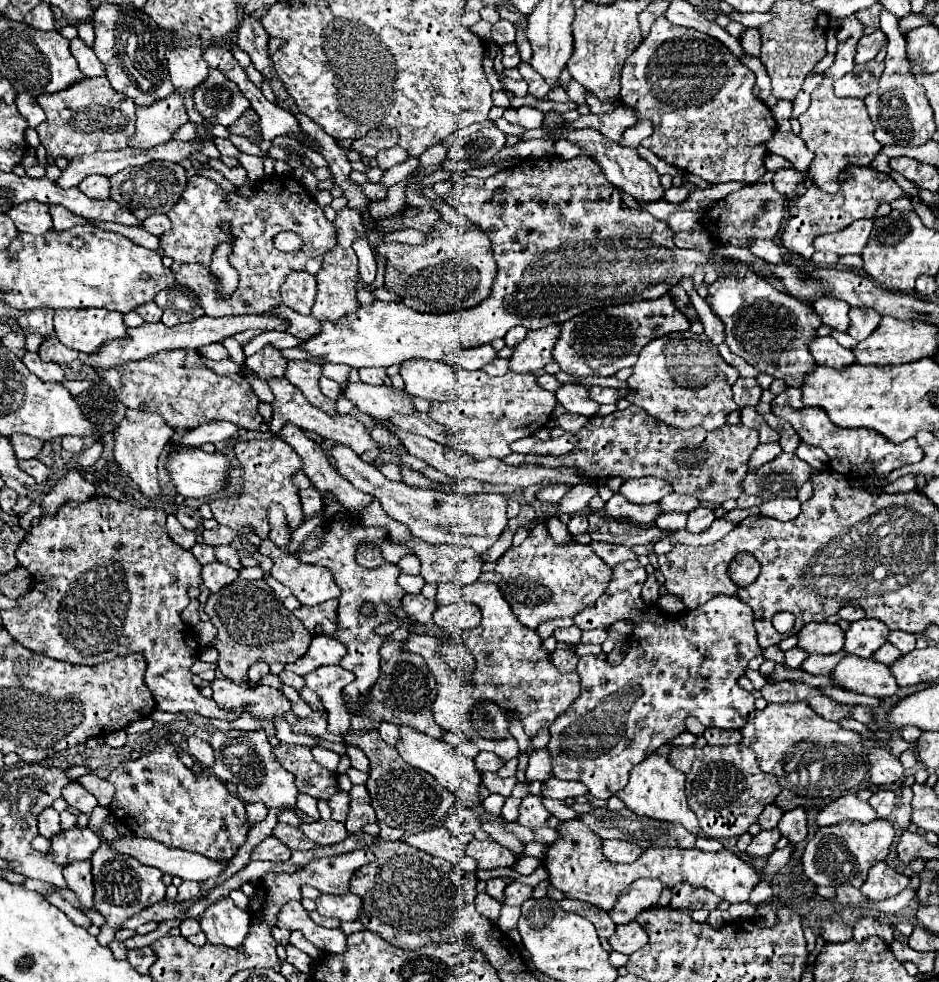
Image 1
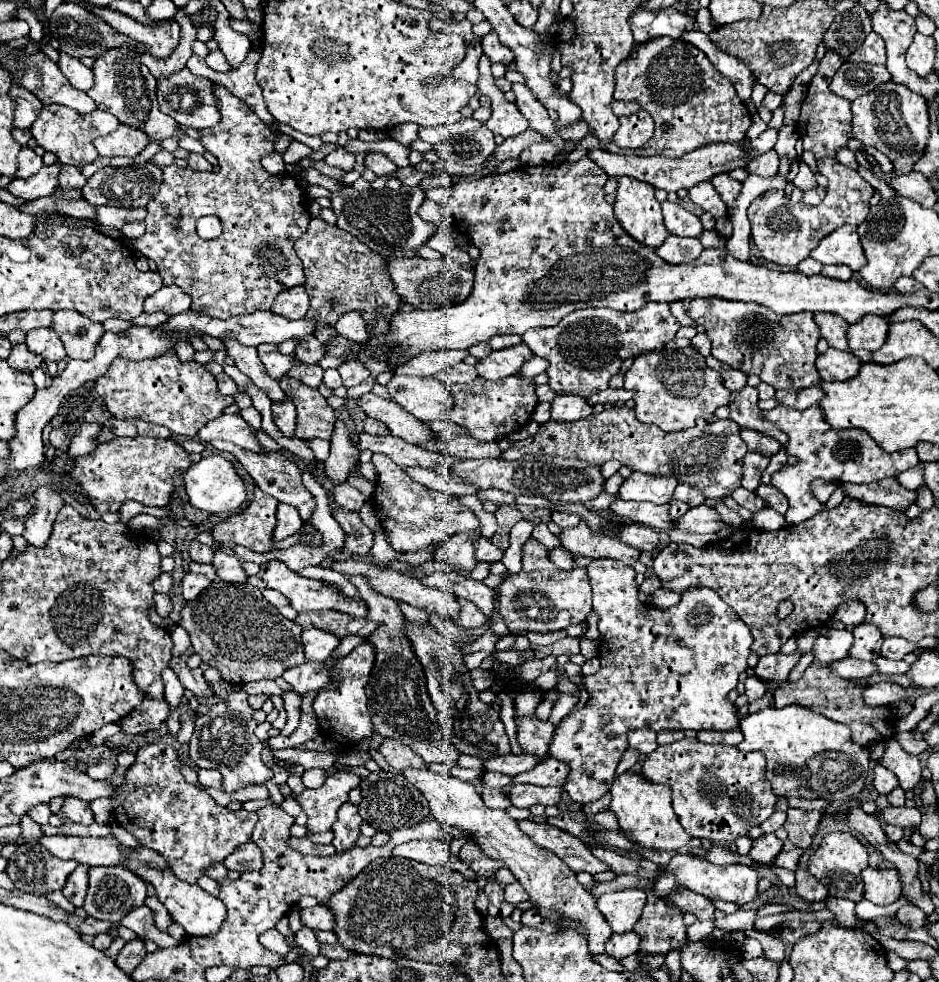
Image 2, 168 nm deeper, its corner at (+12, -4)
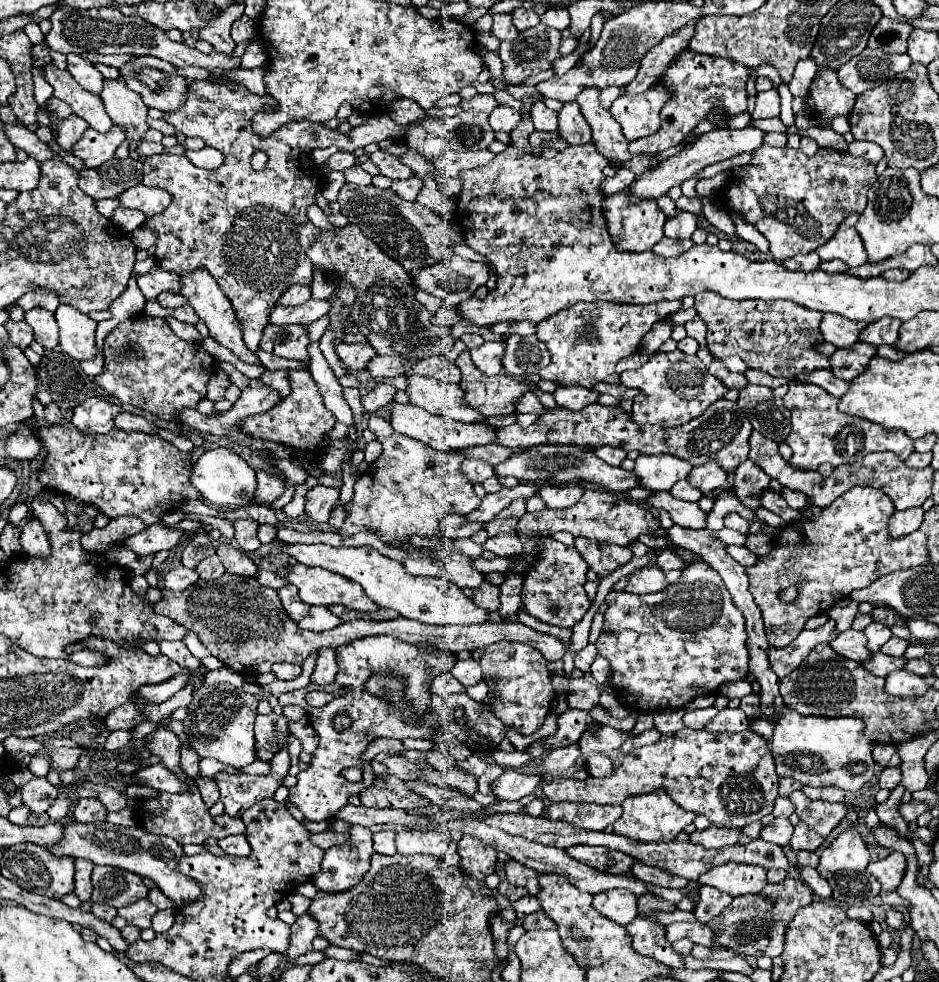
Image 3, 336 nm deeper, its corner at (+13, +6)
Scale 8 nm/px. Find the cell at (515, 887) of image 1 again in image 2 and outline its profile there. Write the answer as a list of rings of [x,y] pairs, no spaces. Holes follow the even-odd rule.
[[[518,882],[508,884],[508,886],[504,888],[504,898],[506,898],[506,902],[510,902],[510,904],[518,904],[518,902],[528,900],[528,898],[526,898],[526,890],[522,890],[522,886],[518,886]]]

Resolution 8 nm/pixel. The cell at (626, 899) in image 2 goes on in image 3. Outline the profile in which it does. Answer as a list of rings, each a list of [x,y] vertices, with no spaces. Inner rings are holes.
[[[613,888],[595,894],[593,908],[613,922],[627,926],[637,916],[637,896],[625,888]]]

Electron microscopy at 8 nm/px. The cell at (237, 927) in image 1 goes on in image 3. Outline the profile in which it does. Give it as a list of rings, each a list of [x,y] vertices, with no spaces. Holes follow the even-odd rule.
[[[69,822],[65,826],[65,840],[61,842],[63,842],[61,846],[53,846],[47,850],[57,856],[87,858],[93,864],[107,864],[107,866],[135,872],[141,878],[151,878],[157,884],[157,888],[169,900],[175,902],[177,910],[187,904],[197,902],[203,896],[203,890],[197,884],[197,880],[185,876],[177,866],[179,864],[177,856],[183,856],[183,848],[175,840],[169,840],[167,836],[153,836],[137,826],[123,828],[123,826],[115,826],[109,822],[91,822],[91,824]]]

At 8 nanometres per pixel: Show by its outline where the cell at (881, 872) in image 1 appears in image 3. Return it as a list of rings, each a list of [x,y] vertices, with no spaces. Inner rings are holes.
[[[899,852],[889,854],[885,860],[873,862],[867,866],[867,870],[877,878],[877,882],[881,884],[881,892],[879,898],[889,904],[889,906],[903,906],[903,898],[897,894],[897,884],[901,882],[901,876],[905,872],[905,856],[901,856]]]

